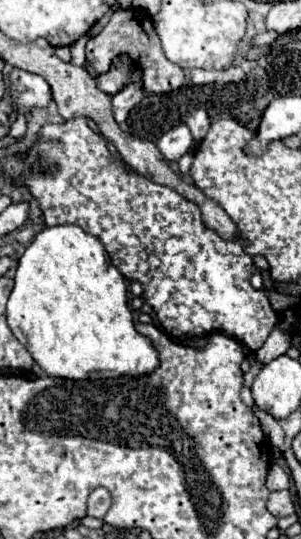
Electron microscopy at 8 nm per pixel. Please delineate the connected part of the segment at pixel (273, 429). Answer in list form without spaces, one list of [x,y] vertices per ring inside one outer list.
[[[254,408],[254,414],[260,418],[262,430],[264,430],[264,434],[268,436],[270,444],[276,446],[278,450],[282,450],[282,448],[284,448],[284,434],[282,434],[282,428],[280,428],[278,420],[274,420],[268,412],[262,412],[262,410],[258,410],[258,408]]]

